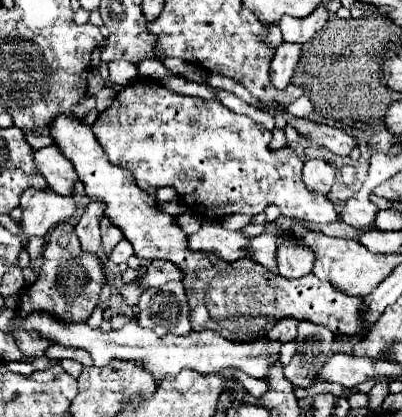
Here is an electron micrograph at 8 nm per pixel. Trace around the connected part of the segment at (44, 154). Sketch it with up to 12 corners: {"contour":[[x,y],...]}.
{"contour":[[57,145],[35,151],[49,188],[75,193],[79,177]]}

